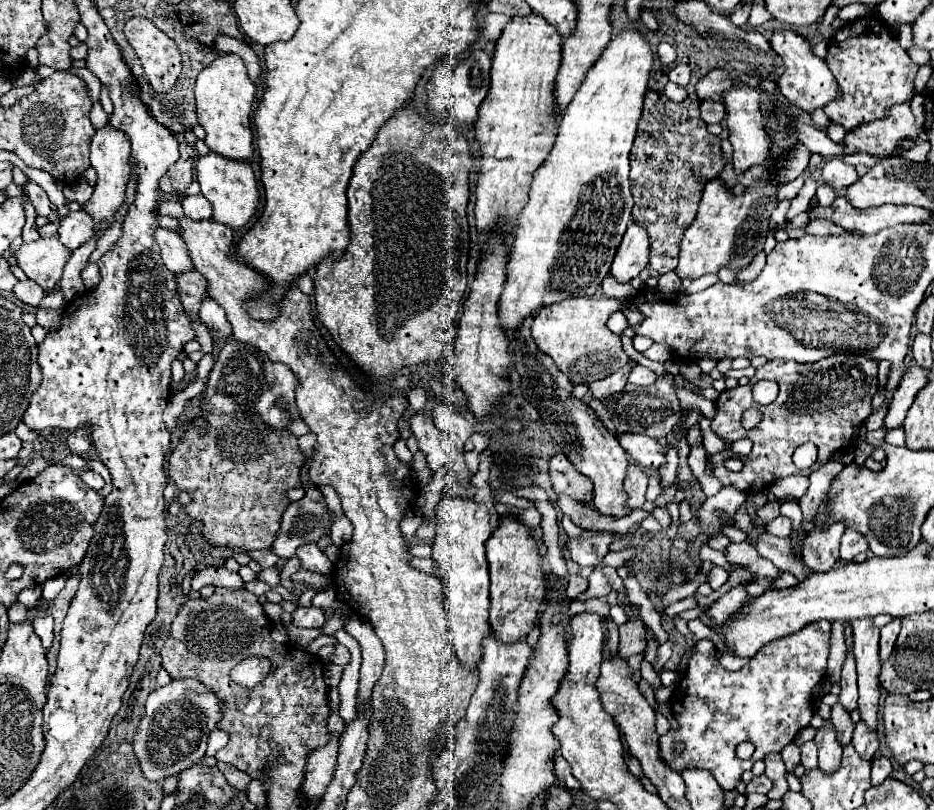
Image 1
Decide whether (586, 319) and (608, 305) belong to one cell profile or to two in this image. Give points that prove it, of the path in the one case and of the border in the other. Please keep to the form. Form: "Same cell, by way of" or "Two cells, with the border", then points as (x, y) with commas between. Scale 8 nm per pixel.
Same cell, by way of (595, 309)

